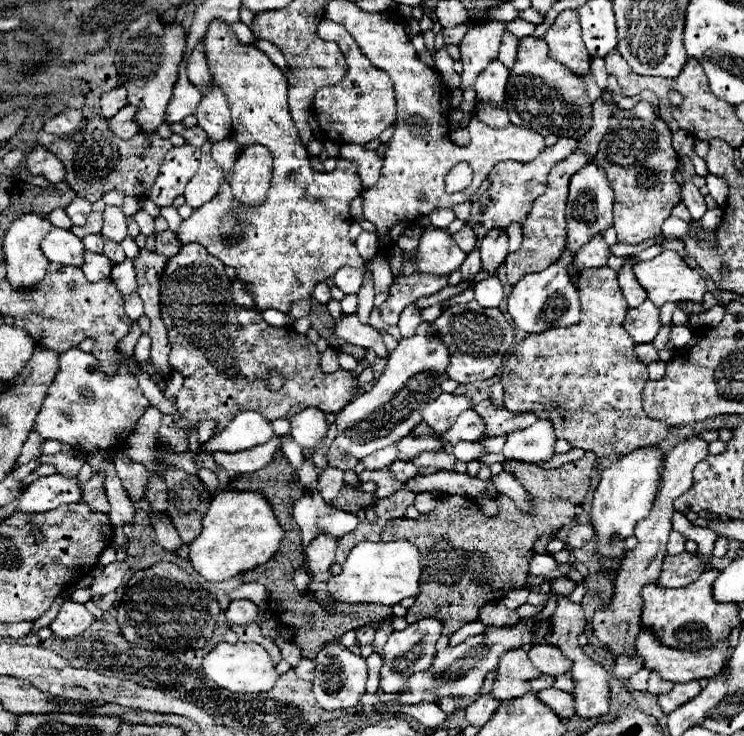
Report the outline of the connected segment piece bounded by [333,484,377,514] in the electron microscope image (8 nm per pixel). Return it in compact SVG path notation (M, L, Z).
M345 484L343 486L343 494L339 494L335 500L333 500L333 506L335 508L343 508L345 512L359 512L359 510L365 510L369 506L375 506L377 504L377 498L373 494L367 494L367 492L359 492L357 488Z

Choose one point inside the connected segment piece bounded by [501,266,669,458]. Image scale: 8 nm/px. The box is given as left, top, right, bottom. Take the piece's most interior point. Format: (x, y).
(587, 379)

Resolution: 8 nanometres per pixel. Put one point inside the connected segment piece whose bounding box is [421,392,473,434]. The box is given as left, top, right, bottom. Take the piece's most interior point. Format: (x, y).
(439, 415)

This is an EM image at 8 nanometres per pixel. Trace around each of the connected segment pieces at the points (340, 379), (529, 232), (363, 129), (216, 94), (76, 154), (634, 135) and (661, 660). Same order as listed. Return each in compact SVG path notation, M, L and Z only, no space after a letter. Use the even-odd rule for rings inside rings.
M183 244L179 254L167 262L161 276L161 316L169 336L169 364L173 370L185 376L183 388L177 394L179 414L193 426L203 420L215 420L223 430L239 412L257 410L267 420L291 418L297 412L315 406L323 412L339 412L351 394L355 378L351 372L337 370L333 374L321 372L319 352L307 336L297 334L291 328L269 326L253 308L233 308L231 304L231 280L225 274L225 266L215 256L209 256L201 244ZM279 370L285 374L285 386L279 392L271 392L265 386L265 372Z
M577 148L555 168L549 172L549 186L543 196L539 196L523 224L523 242L521 248L505 258L505 268L507 268L507 280L509 284L517 284L525 274L541 272L549 264L553 264L565 244L565 202L567 202L567 192L569 192L569 180L571 176L578 172L587 162L591 162L593 156L585 156L585 152L577 152Z
M323 20L317 30L321 40L331 40L339 44L341 54L347 62L347 76L333 86L323 86L313 98L313 114L319 118L323 134L337 144L367 144L393 124L395 120L395 92L387 72L375 68L361 52L351 34L337 22Z
M211 78L211 90L203 94L197 106L195 118L197 118L197 124L207 132L209 142L219 142L231 136L229 104L213 78Z
M93 116L91 122L65 138L57 138L51 146L49 152L59 156L59 160L65 166L65 182L71 186L71 190L77 196L87 198L89 202L97 202L105 192L119 190L127 196L135 196L137 188L145 188L149 192L157 180L159 166L165 158L165 154L171 150L171 142L159 138L153 134L149 140L145 136L136 134L129 140L121 140L109 132L107 118L103 116Z
M639 100L633 108L611 116L607 134L595 154L595 164L605 170L615 192L615 230L623 244L641 244L661 234L663 220L673 206L681 202L681 188L673 174L679 166L679 156L671 146L671 130L655 114L651 100Z
M641 628L637 640L635 640L635 656L643 660L643 668L657 672L663 680L669 682L689 682L689 680L703 680L703 678L713 678L717 672L723 670L727 662L727 640L721 640L715 648L707 648L701 652L681 652L675 648L665 648L661 642L655 640L655 636L649 632L649 628Z

